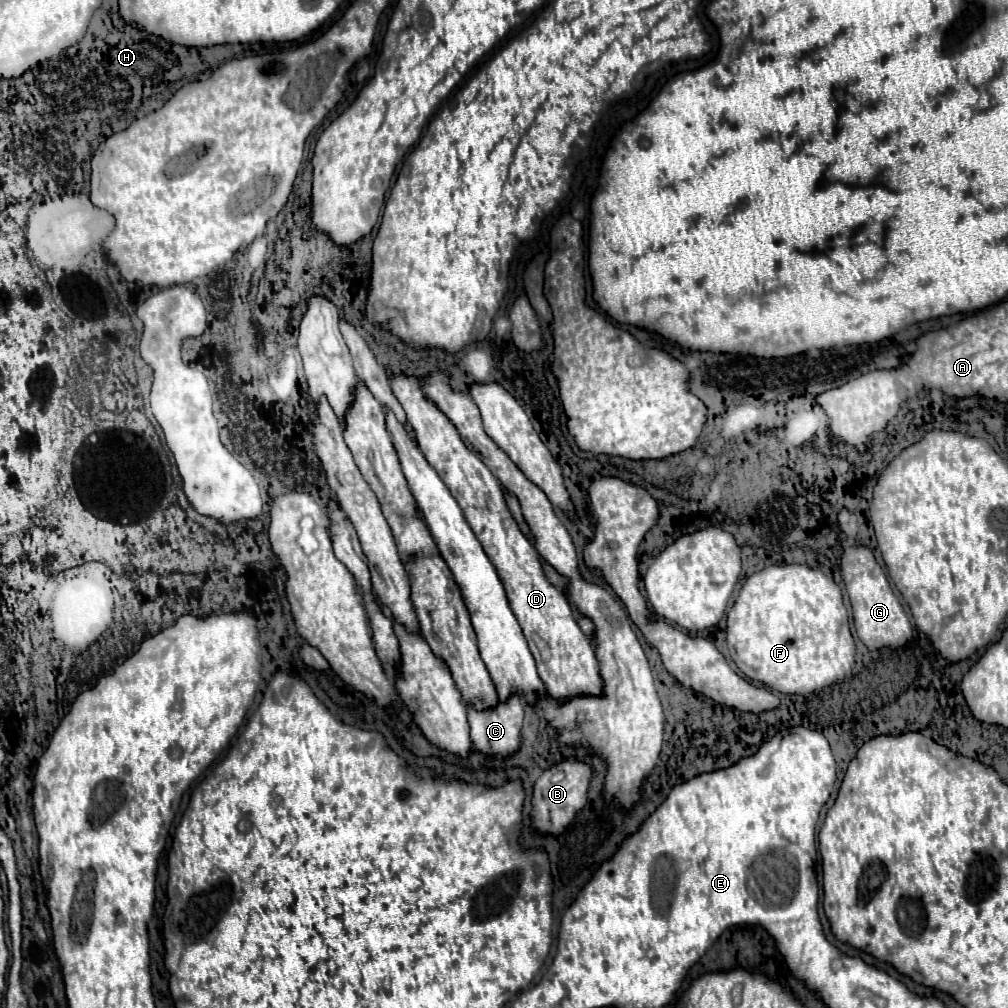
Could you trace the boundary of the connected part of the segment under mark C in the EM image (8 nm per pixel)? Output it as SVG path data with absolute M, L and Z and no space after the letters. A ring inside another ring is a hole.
M510 695L506 701L498 701L498 705L490 709L476 709L468 705L474 749L496 757L506 757L518 751L522 719L524 711L518 695Z

